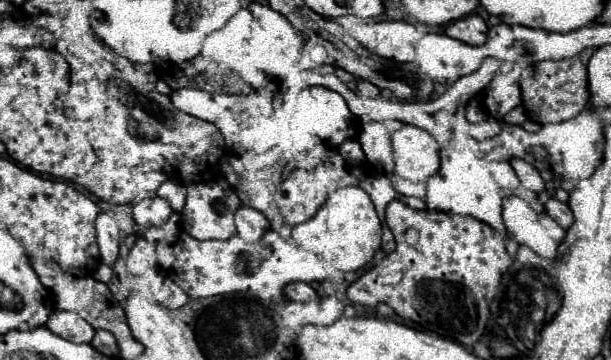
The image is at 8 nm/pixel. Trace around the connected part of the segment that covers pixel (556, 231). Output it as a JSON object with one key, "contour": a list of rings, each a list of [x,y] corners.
{"contour":[[[519,196],[505,198],[503,222],[511,230],[519,244],[529,246],[533,252],[545,258],[557,254],[557,246],[563,240],[565,230],[545,214],[545,208],[537,200],[523,200]]]}

